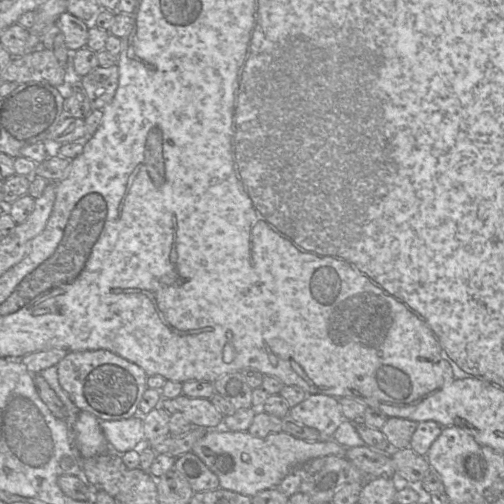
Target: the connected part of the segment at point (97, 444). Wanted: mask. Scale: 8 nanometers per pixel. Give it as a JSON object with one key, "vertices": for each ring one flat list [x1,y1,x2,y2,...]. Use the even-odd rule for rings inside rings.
{"vertices":[[80,411,78,414,73,426,73,438,83,458,95,457,111,449,99,419,86,411]]}

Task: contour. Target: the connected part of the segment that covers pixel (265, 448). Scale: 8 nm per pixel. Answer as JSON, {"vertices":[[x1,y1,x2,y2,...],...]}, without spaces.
{"vertices":[[225,428,209,429,192,451,218,477,220,487,253,497,258,492,277,488,285,476,296,466,321,456,345,456,346,447,334,439,308,442,286,432,271,433,264,438,252,436,248,431,230,431]]}

